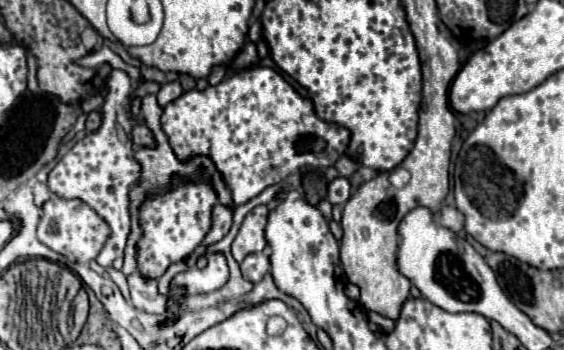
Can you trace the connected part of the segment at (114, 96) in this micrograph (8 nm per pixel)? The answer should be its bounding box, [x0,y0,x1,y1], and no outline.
[48,69,140,267]

